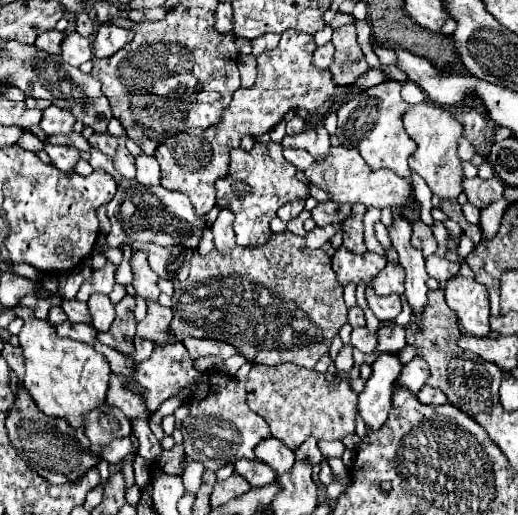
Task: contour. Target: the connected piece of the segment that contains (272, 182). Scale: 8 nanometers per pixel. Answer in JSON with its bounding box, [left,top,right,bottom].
[217,142,309,246]

